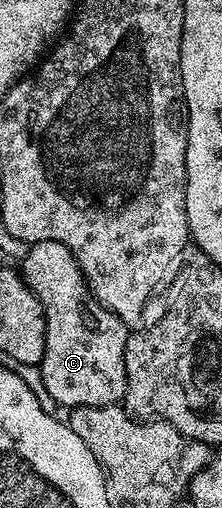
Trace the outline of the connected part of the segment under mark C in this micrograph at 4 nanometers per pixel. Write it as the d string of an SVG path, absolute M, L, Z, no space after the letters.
M41 241L40 243L32 243L27 248L27 255L21 259L21 274L31 292L41 301L43 312L45 313L45 353L43 354L43 362L39 364L37 370L44 381L44 389L46 398L51 398L53 402L60 403L66 409L74 409L76 407L109 407L118 404L122 400L125 393L125 385L127 378L125 377L125 345L127 344L127 336L129 328L124 325L118 317L111 311L105 310L103 306L95 299L89 297L87 284L83 281L83 274L77 265L77 261L73 257L73 253L65 245L61 245L61 241Z

